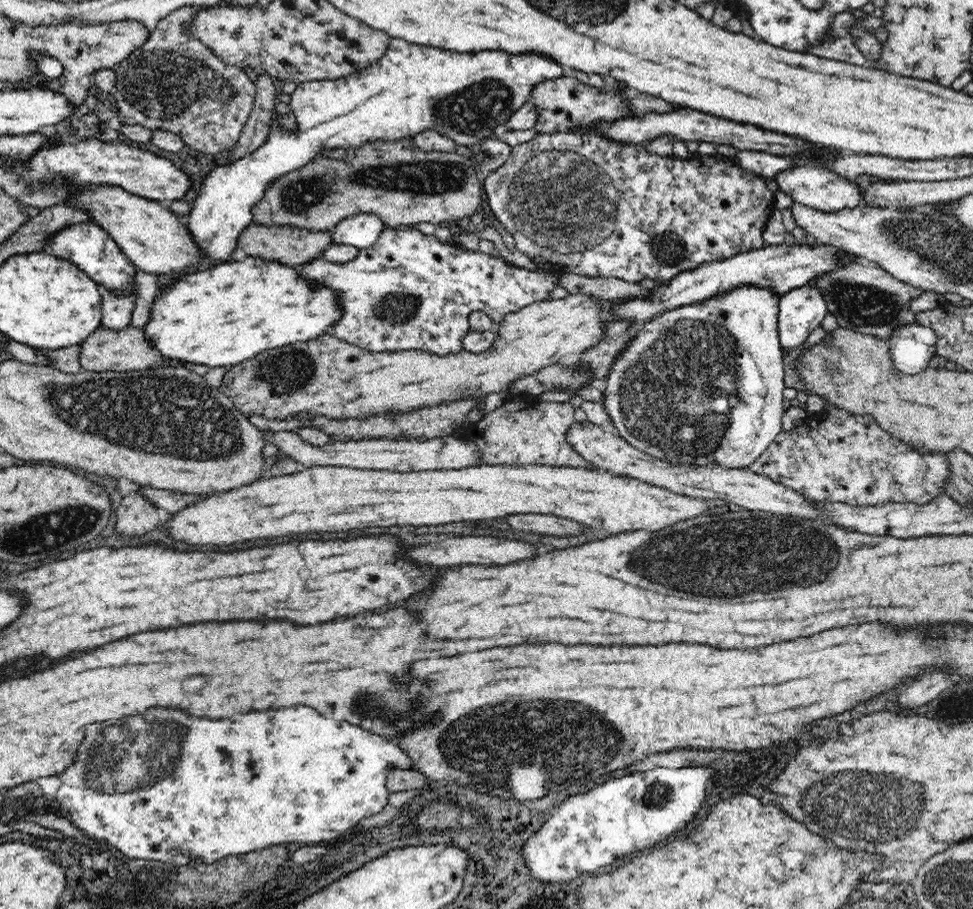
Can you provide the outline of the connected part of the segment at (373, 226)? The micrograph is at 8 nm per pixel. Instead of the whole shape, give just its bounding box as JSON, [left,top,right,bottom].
[332,213,388,250]

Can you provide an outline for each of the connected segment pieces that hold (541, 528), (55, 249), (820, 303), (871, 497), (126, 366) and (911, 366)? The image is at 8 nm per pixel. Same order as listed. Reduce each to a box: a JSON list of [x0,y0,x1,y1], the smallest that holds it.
[[510,514,585,536],[44,221,136,293],[778,285,827,351],[748,407,949,506],[78,324,172,372],[888,322,936,375]]

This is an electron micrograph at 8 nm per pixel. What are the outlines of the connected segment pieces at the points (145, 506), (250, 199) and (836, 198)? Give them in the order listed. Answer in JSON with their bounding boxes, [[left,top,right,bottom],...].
[[116,492,158,536],[185,38,565,267],[774,166,865,212]]

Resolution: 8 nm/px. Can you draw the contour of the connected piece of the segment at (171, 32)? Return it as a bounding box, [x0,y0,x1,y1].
[113,6,256,155]

